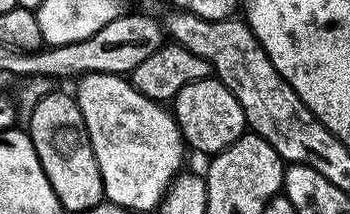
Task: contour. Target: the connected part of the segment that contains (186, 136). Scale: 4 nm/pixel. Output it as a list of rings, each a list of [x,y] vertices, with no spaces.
[[[214,75],[197,79],[197,83],[185,83],[185,87],[181,87],[181,91],[177,91],[175,96],[173,116],[179,124],[184,142],[190,148],[192,145],[199,153],[207,153],[206,155],[217,154],[229,147],[247,129],[241,103],[237,103],[233,91],[229,91],[229,87],[225,87],[225,83],[221,83]]]

